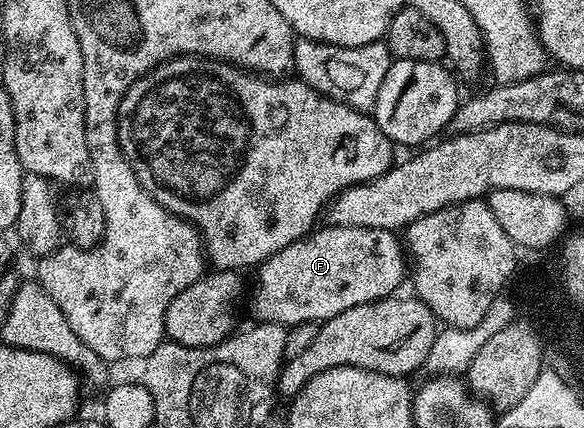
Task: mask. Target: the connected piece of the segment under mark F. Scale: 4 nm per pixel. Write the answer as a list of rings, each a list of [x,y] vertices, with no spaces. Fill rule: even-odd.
[[[323,224],[311,233],[294,239],[288,246],[278,247],[258,263],[255,272],[255,287],[249,290],[251,310],[255,313],[254,321],[276,322],[279,326],[290,328],[302,322],[327,322],[337,316],[337,312],[345,312],[345,308],[392,297],[403,278],[405,282],[408,277],[409,262],[405,257],[404,243],[394,230]]]

